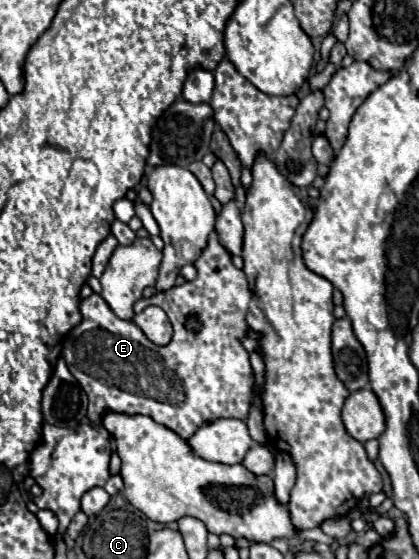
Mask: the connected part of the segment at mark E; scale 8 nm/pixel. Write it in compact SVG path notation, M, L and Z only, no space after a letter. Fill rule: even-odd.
M214 231L210 233L208 245L194 265L198 269L198 277L194 281L188 281L180 287L172 287L168 291L160 291L148 299L140 299L134 305L136 313L140 313L148 305L158 305L166 311L174 333L170 343L164 347L154 345L136 323L116 317L116 313L98 293L92 293L90 297L82 299L80 303L82 321L64 337L62 355L68 363L70 373L76 377L76 381L82 385L82 389L88 395L90 401L88 419L94 425L100 423L100 417L106 409L130 415L142 413L152 417L156 423L162 423L168 429L176 431L182 439L188 439L202 425L222 417L234 417L246 421L254 399L254 375L250 367L250 355L244 349L242 339L248 335L248 325L244 317L248 313L252 291L248 287L244 271L232 265L232 255L220 245L218 235ZM190 313L198 315L202 321L202 329L196 333L184 327L186 317Z

